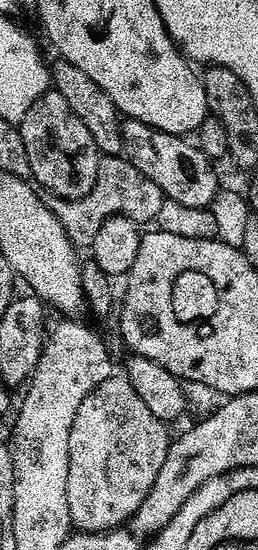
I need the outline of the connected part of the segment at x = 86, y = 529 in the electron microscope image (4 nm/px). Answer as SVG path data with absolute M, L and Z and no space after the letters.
M114 375L102 383L82 403L74 419L70 435L70 475L68 476L68 502L73 526L81 533L108 533L112 529L127 526L132 516L146 503L146 495L166 463L170 444L169 426L160 421L150 407L134 391L132 382L127 376Z

